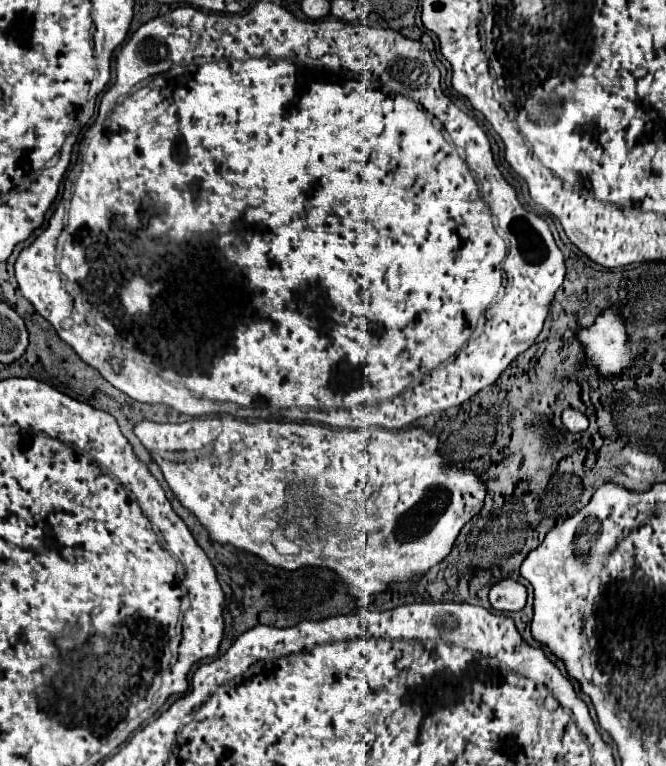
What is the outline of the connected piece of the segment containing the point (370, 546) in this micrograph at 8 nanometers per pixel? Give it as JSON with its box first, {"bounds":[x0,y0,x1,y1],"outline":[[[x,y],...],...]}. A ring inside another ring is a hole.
{"bounds":[135,416,485,598],"outline":[[[231,416],[217,418],[199,418],[183,424],[159,424],[151,420],[143,420],[135,426],[135,436],[147,448],[151,458],[161,468],[167,484],[181,500],[185,508],[189,508],[199,522],[209,530],[211,538],[221,544],[233,544],[245,552],[253,552],[263,558],[267,564],[279,568],[301,568],[301,566],[337,566],[335,568],[345,584],[349,584],[349,592],[357,598],[369,598],[371,594],[383,592],[391,582],[417,580],[425,570],[441,562],[459,534],[459,530],[481,510],[485,498],[485,486],[481,478],[473,472],[459,470],[455,466],[447,466],[447,462],[437,452],[437,438],[421,428],[411,428],[407,432],[389,432],[383,428],[361,428],[361,430],[337,430],[329,426],[309,424],[309,422],[277,422],[277,420],[259,420],[259,422],[243,422]],[[289,542],[289,550],[281,550],[279,544]]]}

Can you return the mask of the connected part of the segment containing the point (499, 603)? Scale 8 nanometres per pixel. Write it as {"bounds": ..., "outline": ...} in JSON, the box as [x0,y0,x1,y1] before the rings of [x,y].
{"bounds":[489,580,527,612],"outline":[[[499,580],[493,584],[489,592],[489,602],[499,612],[517,612],[523,610],[527,598],[527,590],[523,584],[515,580]]]}

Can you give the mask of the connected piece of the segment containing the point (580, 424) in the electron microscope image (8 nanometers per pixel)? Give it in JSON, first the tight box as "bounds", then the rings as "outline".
{"bounds":[561,410,589,434],"outline":[[[565,410],[561,420],[563,420],[563,426],[567,428],[567,432],[571,432],[571,434],[579,434],[589,426],[587,418],[577,410]]]}

